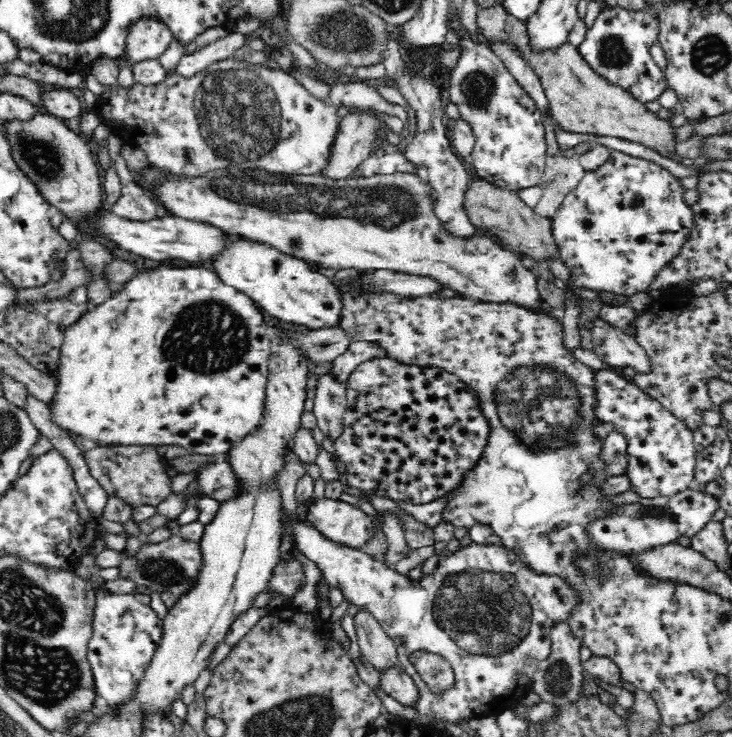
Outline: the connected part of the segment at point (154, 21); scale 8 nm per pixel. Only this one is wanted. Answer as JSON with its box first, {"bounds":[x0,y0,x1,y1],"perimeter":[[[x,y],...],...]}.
{"bounds":[126,15,174,65],"perimeter":[[[156,15],[141,17],[130,28],[126,57],[131,65],[138,60],[158,59],[174,39],[166,21]]]}

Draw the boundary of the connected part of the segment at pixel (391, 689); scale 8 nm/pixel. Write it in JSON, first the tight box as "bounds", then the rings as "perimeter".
{"bounds":[381,669,422,710],"perimeter":[[[390,669],[381,674],[381,688],[408,710],[416,708],[422,693],[405,669]]]}

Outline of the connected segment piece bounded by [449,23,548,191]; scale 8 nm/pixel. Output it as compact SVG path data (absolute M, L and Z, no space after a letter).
M460 23L450 25L461 30L465 48L457 68L451 72L449 97L458 106L462 120L472 128L475 145L469 162L480 177L502 188L519 191L540 185L548 163L542 111L482 39L471 40Z

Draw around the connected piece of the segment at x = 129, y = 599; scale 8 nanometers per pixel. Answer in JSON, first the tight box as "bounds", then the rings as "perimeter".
{"bounds":[89,588,162,706],"perimeter":[[[100,588],[97,592],[95,619],[93,622],[94,634],[90,640],[89,661],[91,662],[96,681],[96,688],[100,697],[105,698],[109,706],[114,706],[122,700],[126,700],[141,678],[150,659],[158,647],[162,636],[162,617],[151,607],[136,600],[132,594],[112,594]]]}

